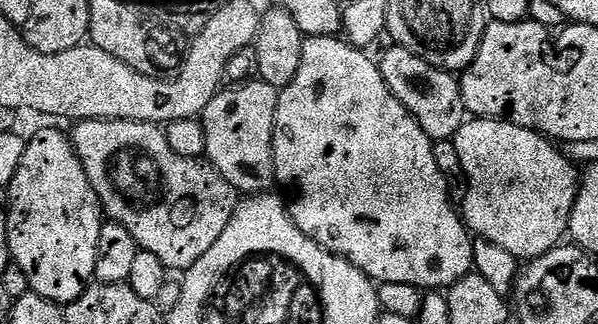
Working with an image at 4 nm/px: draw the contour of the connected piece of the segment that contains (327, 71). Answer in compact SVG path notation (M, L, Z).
M305 37L304 47L302 48L302 64L298 64L298 76L294 76L294 80L290 80L290 84L285 90L280 91L280 103L276 109L276 131L272 137L272 147L274 148L274 164L276 165L277 183L286 189L292 190L292 198L290 197L290 209L292 211L292 219L298 228L302 228L302 232L306 232L306 236L310 236L310 240L314 240L323 250L328 250L331 254L337 254L346 259L350 264L354 264L354 268L358 268L365 276L371 278L373 282L379 284L389 282L390 284L410 284L411 286L419 286L428 292L436 292L441 288L450 288L458 280L462 280L468 274L473 273L474 263L472 260L472 244L473 235L467 226L464 225L464 219L459 213L456 214L452 197L448 195L448 185L442 176L442 172L438 172L438 163L434 160L434 148L432 147L433 139L428 137L428 133L418 124L418 120L414 120L414 116L409 114L408 109L402 105L394 96L394 92L390 92L390 88L386 84L386 80L382 80L380 75L380 67L375 61L372 62L367 58L363 49L357 48L347 41L341 40L339 37L334 38L309 38Z

